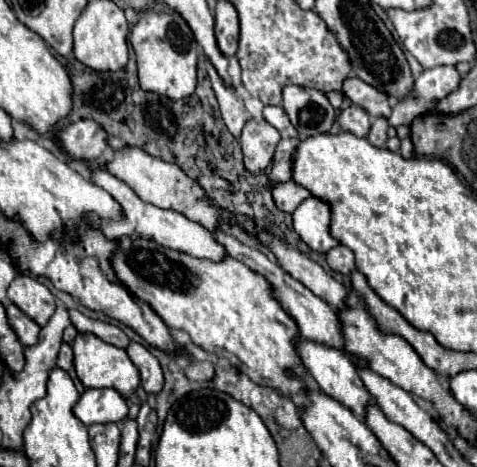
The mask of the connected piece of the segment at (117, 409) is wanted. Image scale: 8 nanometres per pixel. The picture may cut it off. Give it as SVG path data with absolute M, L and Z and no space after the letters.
M86 389L74 407L74 415L84 425L118 423L126 419L126 399L116 389Z

